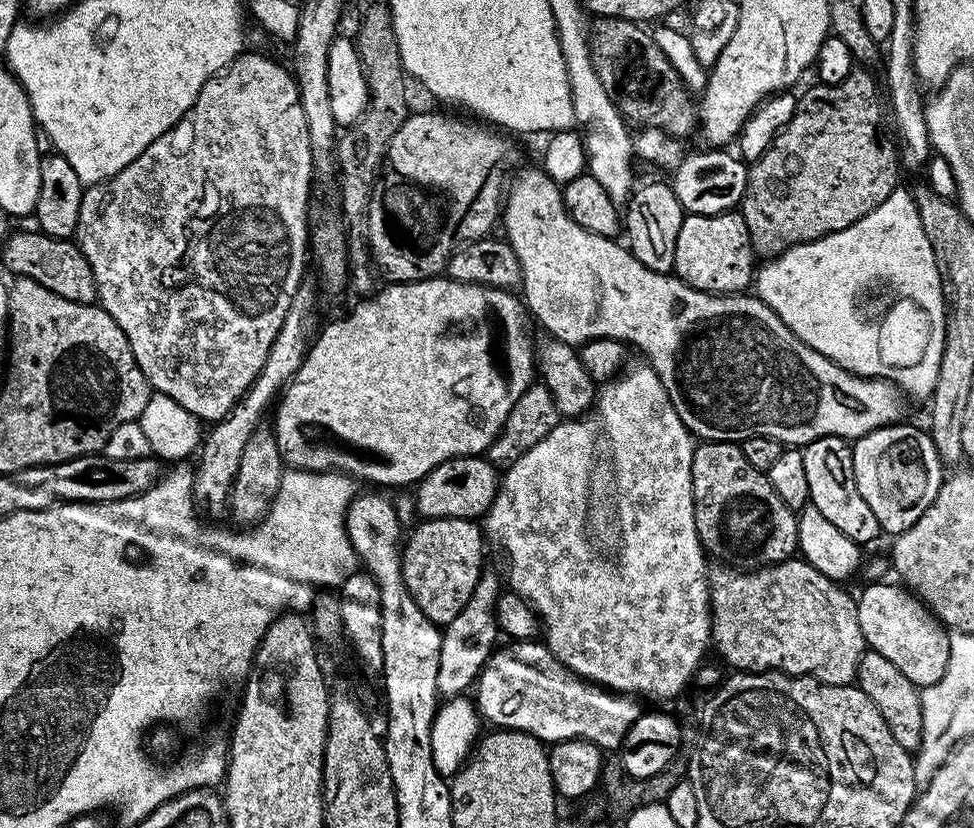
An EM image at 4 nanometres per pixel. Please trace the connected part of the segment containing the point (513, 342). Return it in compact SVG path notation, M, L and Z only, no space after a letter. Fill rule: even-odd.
M451 278L415 280L409 284L392 282L387 286L389 288L381 287L375 294L361 299L364 301L349 316L344 316L341 320L326 325L324 329L323 327L319 329L318 335L311 341L299 370L292 375L279 397L274 408L274 413L276 412L274 431L280 457L284 459L289 469L304 468L308 472L339 470L357 481L369 480L372 483L369 485L372 486L380 486L376 484L385 484L388 488L400 488L403 484L415 486L423 480L427 472L434 470L442 462L459 456L478 456L487 453L488 447L495 442L496 436L503 430L511 408L537 379L538 352L534 344L532 348L532 332L528 329L530 313L519 295L502 288L463 284ZM476 347L480 347L484 353L480 357L467 356L467 352L474 351ZM499 348L504 351L504 361L496 357ZM428 372L432 376L444 376L444 385L440 385L436 380L428 380Z

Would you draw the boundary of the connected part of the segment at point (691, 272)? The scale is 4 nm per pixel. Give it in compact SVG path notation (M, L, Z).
M739 211L716 216L685 215L682 230L678 230L678 246L674 250L674 272L685 284L700 292L740 294L753 283L754 253L746 222Z

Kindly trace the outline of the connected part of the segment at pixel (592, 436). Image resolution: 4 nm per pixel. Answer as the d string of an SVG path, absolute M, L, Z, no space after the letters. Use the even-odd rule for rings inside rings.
M641 362L633 366L632 372L627 372L617 375L599 389L591 411L579 418L568 418L560 422L536 446L509 464L499 481L494 502L489 506L487 516L483 517L482 531L491 547L493 544L504 551L504 556L508 559L507 587L532 607L542 625L543 643L548 645L558 662L562 662L575 676L591 680L593 684L617 694L635 694L640 698L657 696L664 700L667 696L678 695L687 686L704 651L707 648L709 651L712 635L708 577L706 567L704 568L706 553L704 545L700 543L694 518L692 463L696 444L682 418L678 418L678 410L674 410L655 370Z

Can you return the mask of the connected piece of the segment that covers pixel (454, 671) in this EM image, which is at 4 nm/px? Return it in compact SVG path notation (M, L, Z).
M492 570L484 571L478 578L478 586L474 586L474 594L470 602L466 602L462 614L458 614L454 622L443 625L440 634L442 650L438 654L438 693L441 697L451 698L467 693L467 688L469 691L479 680L480 671L484 669L497 647L496 601L501 595L501 577L499 580Z

